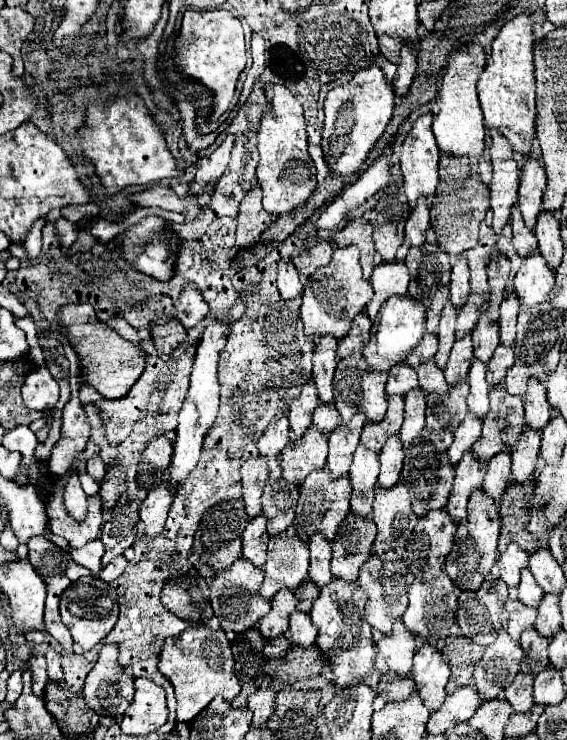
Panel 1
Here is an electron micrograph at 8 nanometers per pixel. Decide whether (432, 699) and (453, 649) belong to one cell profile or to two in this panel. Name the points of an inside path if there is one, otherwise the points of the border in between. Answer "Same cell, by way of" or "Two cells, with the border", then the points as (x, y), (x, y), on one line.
Two cells, with the border (439, 649), (439, 651), (442, 653), (444, 662), (448, 663), (451, 672), (450, 679), (448, 680), (445, 689), (447, 695)

